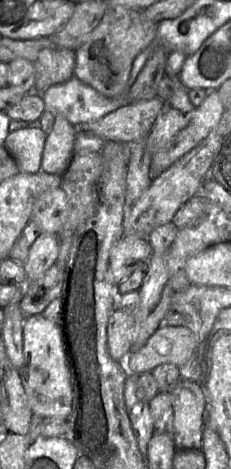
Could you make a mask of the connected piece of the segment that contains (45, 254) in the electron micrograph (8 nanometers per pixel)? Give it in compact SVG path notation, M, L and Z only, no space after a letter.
M42 232L31 245L24 263L26 281L40 279L56 262L59 254L58 235Z

